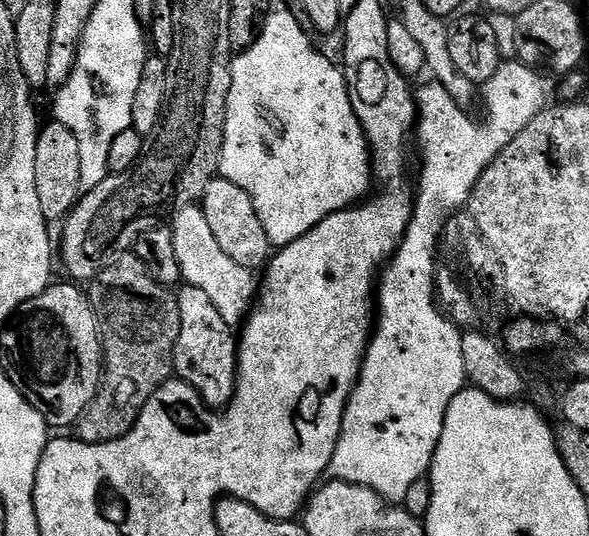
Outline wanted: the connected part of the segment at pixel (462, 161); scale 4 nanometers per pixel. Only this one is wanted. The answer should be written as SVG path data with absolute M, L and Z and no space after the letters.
M508 60L501 61L498 72L494 72L494 76L490 76L490 80L483 83L482 86L482 98L484 94L484 122L475 122L464 111L467 109L461 103L456 102L454 96L450 96L450 92L446 92L446 88L442 88L442 84L438 81L428 80L428 83L421 90L417 89L415 91L416 109L418 111L418 146L420 142L420 186L418 182L418 193L414 198L412 222L408 226L408 233L404 241L400 243L399 250L388 259L378 279L378 317L374 322L372 338L368 341L368 350L364 353L364 363L360 369L360 379L356 381L356 386L352 390L350 400L346 404L346 412L342 420L342 432L338 436L338 444L334 448L332 463L328 466L328 474L335 481L365 486L381 494L386 501L393 504L400 504L403 503L407 490L414 485L414 480L425 477L432 469L432 461L434 460L434 452L438 448L438 440L442 440L442 428L446 420L446 408L450 408L450 400L454 400L454 396L458 396L458 392L465 389L466 386L464 369L462 368L461 327L457 326L438 305L436 241L439 240L440 233L443 232L444 225L448 222L448 217L450 217L450 222L450 219L457 211L468 205L470 196L474 192L474 188L478 184L482 172L486 172L488 165L498 157L501 150L505 150L512 143L514 136L518 136L518 132L522 132L522 128L526 128L526 124L530 124L530 120L534 120L534 116L538 116L549 105L550 99L548 97L554 94L554 82L552 86L551 80L543 78L536 70L539 69L533 68L527 62L519 60L513 60L513 62L508 62Z

